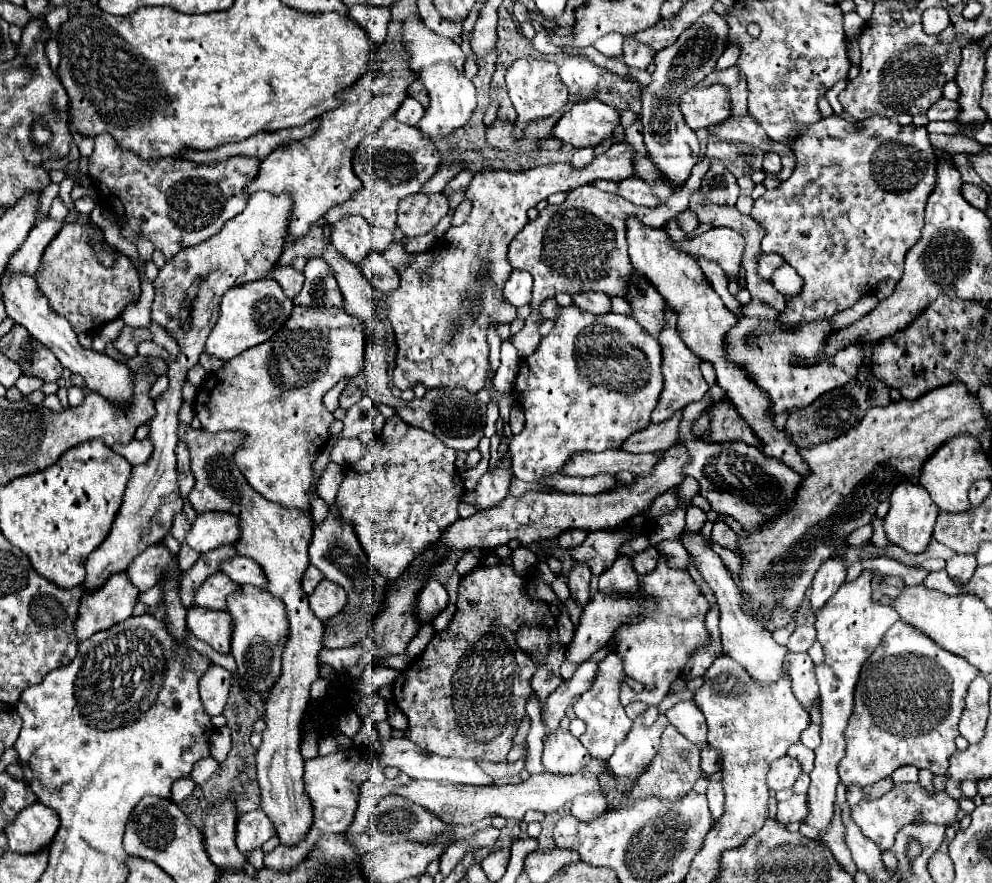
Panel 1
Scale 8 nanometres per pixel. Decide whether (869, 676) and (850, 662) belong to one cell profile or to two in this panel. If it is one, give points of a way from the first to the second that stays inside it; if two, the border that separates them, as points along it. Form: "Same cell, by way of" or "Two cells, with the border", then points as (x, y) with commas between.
Two cells, with the border (846, 726), (850, 716), (853, 714), (854, 688), (858, 683), (860, 670), (870, 657), (870, 654), (873, 654), (879, 646), (884, 634), (893, 626)

